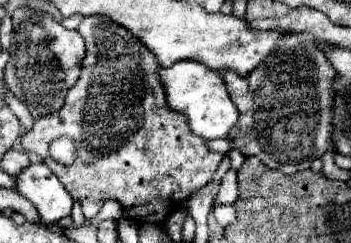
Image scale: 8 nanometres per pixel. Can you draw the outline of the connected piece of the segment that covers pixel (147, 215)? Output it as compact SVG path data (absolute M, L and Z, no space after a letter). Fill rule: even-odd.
M90 16L82 18L78 32L86 40L82 74L76 86L68 92L66 106L58 114L38 118L22 136L22 148L38 154L74 200L116 200L120 202L126 218L134 220L136 224L164 226L168 214L180 210L186 204L186 198L212 182L222 154L210 152L204 138L190 134L186 118L182 118L182 114L174 114L166 106L162 84L158 84L158 74L154 74L154 70L158 70L156 58L128 30L114 26L114 22L106 22L106 18ZM60 136L70 136L76 144L76 160L70 166L56 162L48 152L50 142Z

